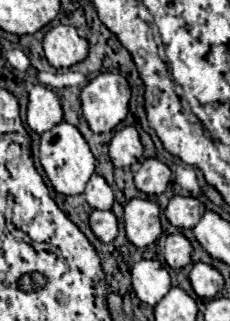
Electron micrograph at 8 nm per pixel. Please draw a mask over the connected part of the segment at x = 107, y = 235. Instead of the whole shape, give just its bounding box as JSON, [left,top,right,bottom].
[90,210,118,242]

